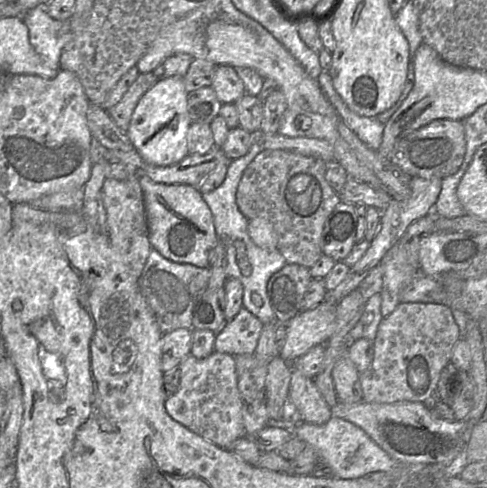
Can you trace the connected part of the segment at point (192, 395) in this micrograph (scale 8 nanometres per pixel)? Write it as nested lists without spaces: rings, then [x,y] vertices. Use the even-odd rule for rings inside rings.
[[[214,351],[206,358],[197,359],[190,354],[177,368],[180,370],[180,385],[175,394],[167,397],[166,412],[174,420],[205,440],[229,451],[234,441],[246,437],[242,416],[242,399],[237,384],[235,356]]]

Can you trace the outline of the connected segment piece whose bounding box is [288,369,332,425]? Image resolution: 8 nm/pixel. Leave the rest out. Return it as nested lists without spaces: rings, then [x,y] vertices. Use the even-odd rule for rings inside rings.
[[[295,369],[291,371],[288,398],[300,412],[303,422],[323,425],[332,417],[331,407],[325,402],[314,380]]]

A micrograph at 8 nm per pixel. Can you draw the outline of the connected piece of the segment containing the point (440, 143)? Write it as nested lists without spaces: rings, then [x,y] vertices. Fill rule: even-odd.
[[[437,119],[403,137],[393,147],[389,159],[411,177],[444,179],[456,173],[466,153],[463,121]]]

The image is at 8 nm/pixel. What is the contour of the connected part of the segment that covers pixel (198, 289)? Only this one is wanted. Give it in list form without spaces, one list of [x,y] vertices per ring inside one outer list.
[[[152,249],[138,279],[138,285],[163,335],[179,328],[192,328],[193,308],[198,297],[207,289],[210,274],[209,267],[177,263]]]

